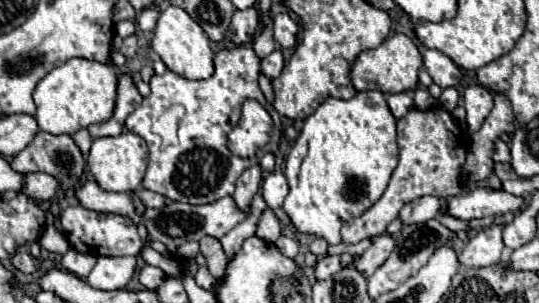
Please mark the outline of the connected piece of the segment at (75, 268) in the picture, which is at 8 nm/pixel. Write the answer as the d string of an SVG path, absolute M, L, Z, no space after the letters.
M69 248L69 250L63 254L63 258L61 258L61 266L63 266L67 272L75 274L77 278L87 278L89 272L93 270L95 262L97 262L95 256L91 256L91 254L79 254L79 252L73 250L73 248Z

